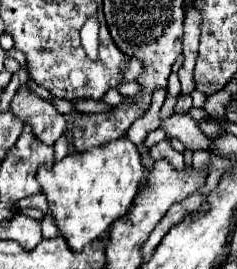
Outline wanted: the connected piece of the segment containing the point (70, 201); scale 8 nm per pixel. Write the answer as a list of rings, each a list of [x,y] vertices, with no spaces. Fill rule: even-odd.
[[[124,136],[112,144],[104,144],[82,154],[74,152],[60,162],[46,164],[38,170],[36,180],[48,200],[50,216],[54,218],[58,234],[66,240],[72,252],[82,252],[82,248],[98,240],[112,222],[130,214],[134,194],[144,180],[142,156],[140,150]]]

